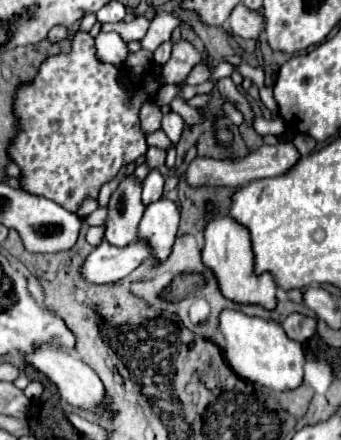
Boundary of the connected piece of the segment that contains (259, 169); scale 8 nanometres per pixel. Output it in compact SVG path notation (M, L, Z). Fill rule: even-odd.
M278 142L274 146L270 144L262 144L260 148L252 150L248 156L244 158L224 158L224 160L216 160L216 158L208 158L208 156L198 156L194 158L188 168L186 168L186 182L190 186L228 186L228 188L238 188L244 186L252 180L258 178L272 178L272 176L280 176L284 172L288 172L296 162L298 162L300 154L296 150L296 146L292 142Z

